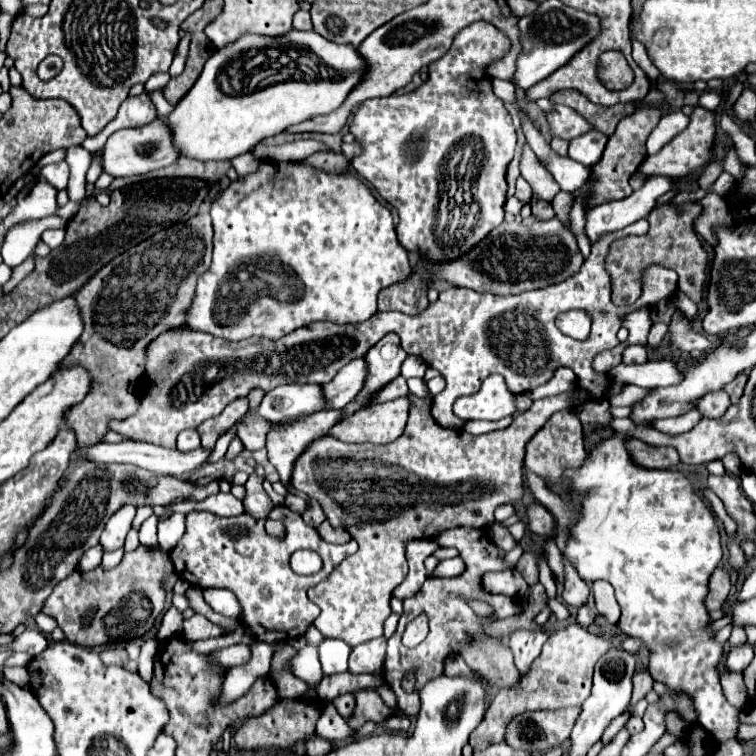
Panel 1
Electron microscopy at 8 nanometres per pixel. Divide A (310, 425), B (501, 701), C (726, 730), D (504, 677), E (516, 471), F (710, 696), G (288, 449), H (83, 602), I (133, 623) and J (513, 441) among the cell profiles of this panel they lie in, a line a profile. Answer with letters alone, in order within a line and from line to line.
A G
B
C F
D
E J
H I

